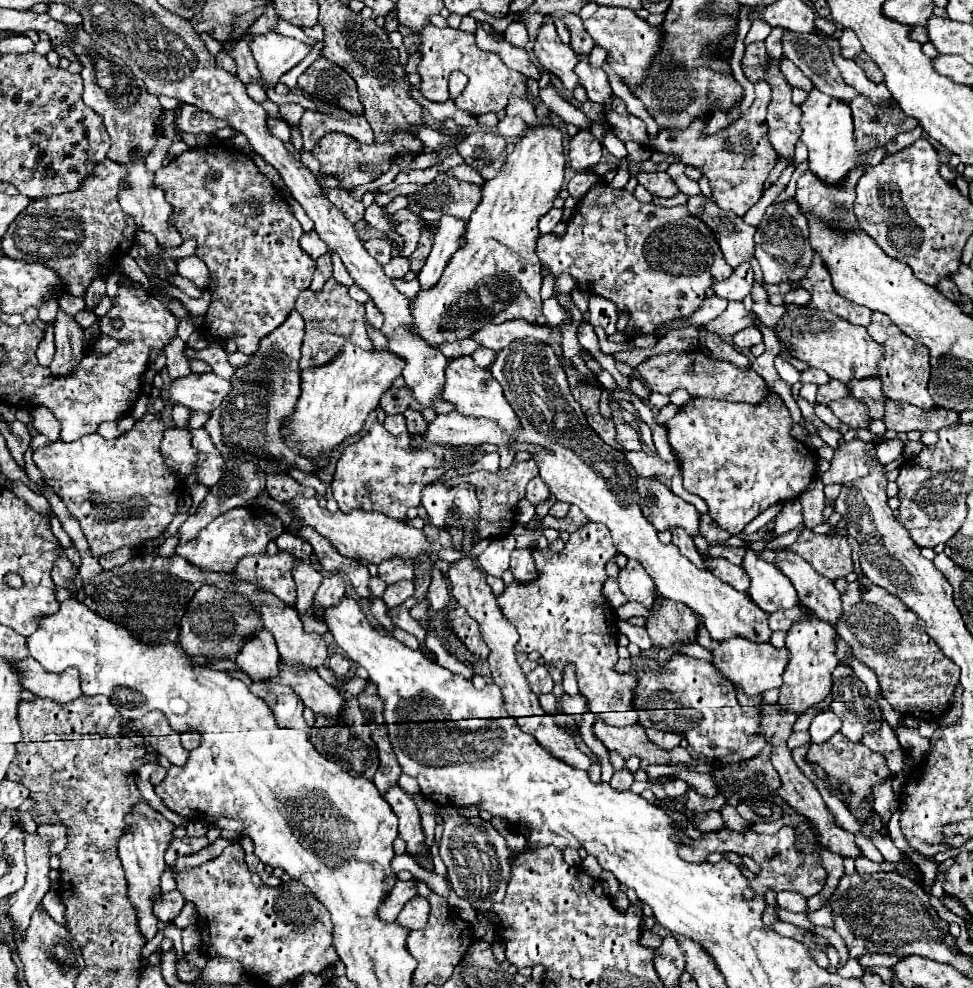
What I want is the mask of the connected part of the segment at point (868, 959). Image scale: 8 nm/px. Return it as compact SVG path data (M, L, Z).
M865 954L859 958L863 966L887 966L887 968L893 968L899 960L901 956L889 956L889 954Z

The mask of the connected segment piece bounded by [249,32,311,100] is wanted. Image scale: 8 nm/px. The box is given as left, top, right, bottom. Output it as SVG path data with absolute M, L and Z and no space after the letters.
M275 32L249 34L249 48L253 52L261 78L265 82L267 98L271 98L271 100L275 100L273 88L279 82L279 78L287 70L297 66L311 52L311 48L307 44L303 44L295 38L285 38Z

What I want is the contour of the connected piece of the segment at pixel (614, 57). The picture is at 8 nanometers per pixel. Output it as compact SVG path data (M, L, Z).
M601 6L597 12L585 20L587 34L595 40L597 46L607 48L609 66L619 74L619 78L627 84L637 84L643 74L647 74L651 66L651 58L659 52L659 26L651 28L645 20L635 16L633 10L627 8L615 8L615 6Z

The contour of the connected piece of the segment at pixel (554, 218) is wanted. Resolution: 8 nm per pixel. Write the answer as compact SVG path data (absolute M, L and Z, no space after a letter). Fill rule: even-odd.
M557 208L549 210L549 212L539 220L539 230L541 230L541 234L553 232L553 228L555 228L557 222L561 220L561 216L563 216L563 210L557 210Z

